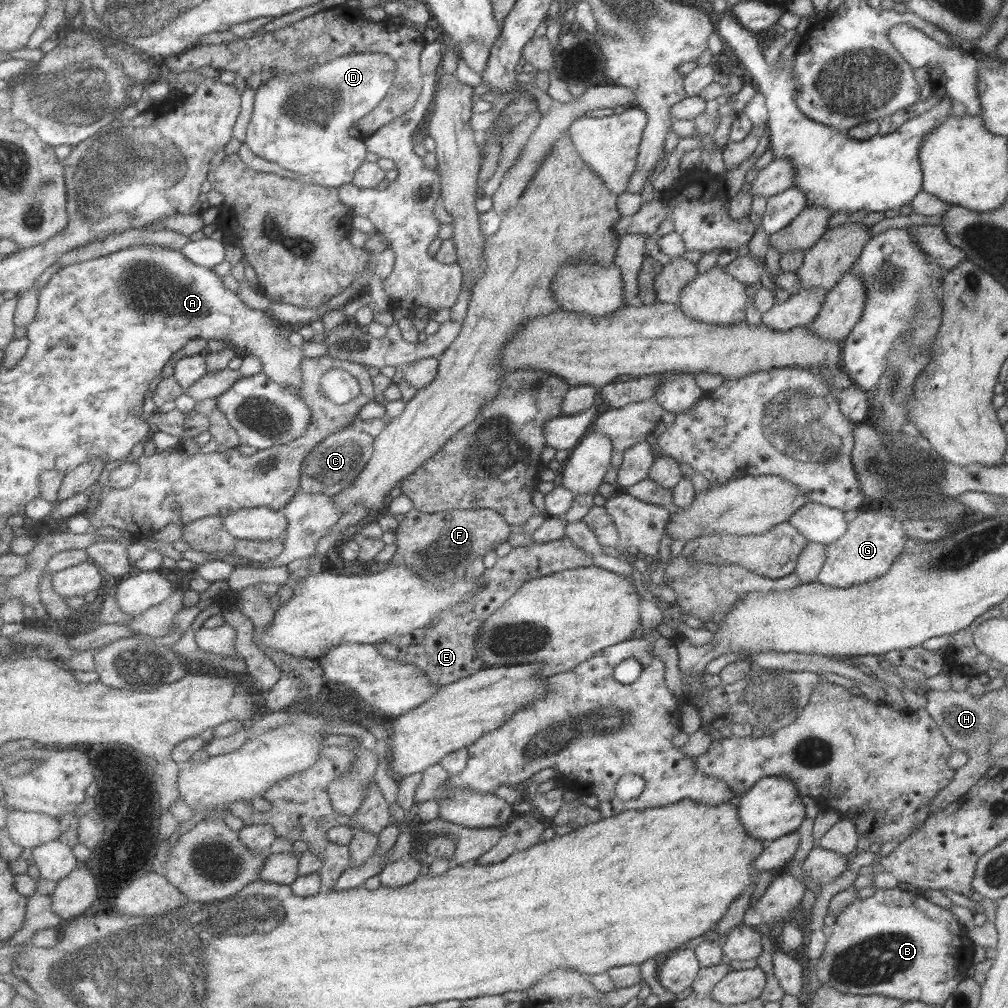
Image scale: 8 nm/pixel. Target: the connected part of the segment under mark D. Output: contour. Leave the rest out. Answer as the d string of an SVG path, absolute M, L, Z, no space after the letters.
M359 53L348 56L339 57L336 60L323 64L313 71L303 71L297 75L283 75L268 80L264 86L256 85L256 98L254 102L253 115L247 127L247 135L245 143L249 146L250 151L257 157L276 163L284 173L294 175L301 179L307 179L315 184L322 184L326 187L339 187L353 182L357 174L357 170L361 168L361 164L368 161L369 148L366 141L359 140L350 132L355 122L368 116L369 113L375 111L383 103L383 100L388 96L389 90L393 87L397 76L397 62L387 54L382 53Z

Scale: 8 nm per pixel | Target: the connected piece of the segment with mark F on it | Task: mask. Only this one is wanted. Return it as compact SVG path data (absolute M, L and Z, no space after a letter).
M492 509L455 510L426 514L411 510L395 530L397 555L388 567L409 566L417 576L431 581L431 578L461 581L466 578L468 566L508 542L513 526L505 521L505 516Z

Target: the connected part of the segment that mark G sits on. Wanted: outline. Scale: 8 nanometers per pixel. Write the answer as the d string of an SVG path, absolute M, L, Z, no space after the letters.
M889 510L862 511L847 524L846 532L837 540L825 545L825 561L816 581L833 588L847 588L852 584L863 584L883 576L891 563L902 552L907 541L901 517Z

